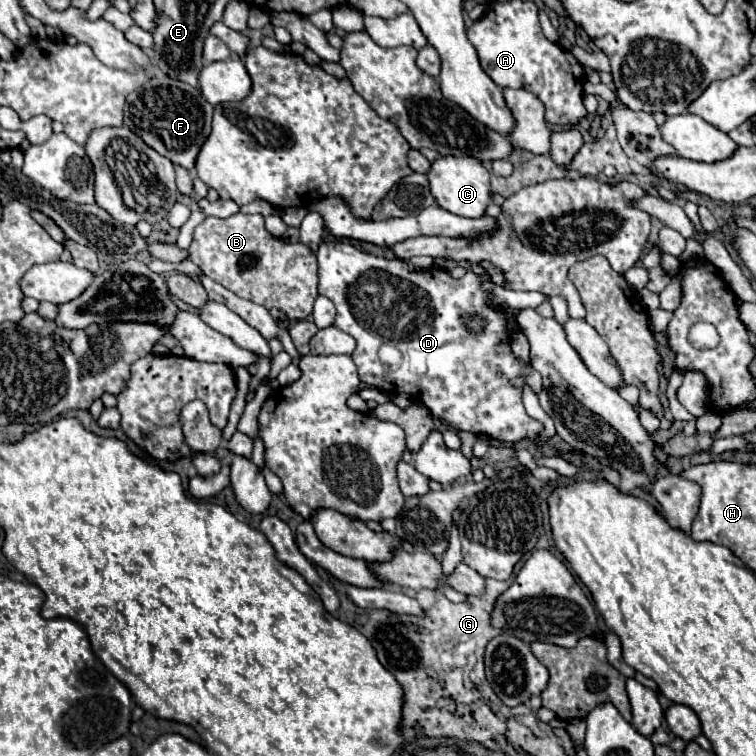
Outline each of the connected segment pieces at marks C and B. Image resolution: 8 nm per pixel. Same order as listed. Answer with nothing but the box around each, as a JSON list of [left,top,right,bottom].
[[427,157,491,217],[189,213,317,321]]

